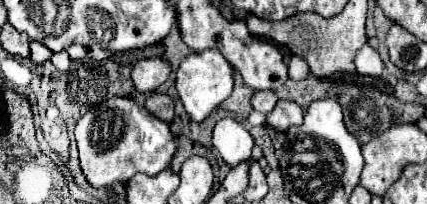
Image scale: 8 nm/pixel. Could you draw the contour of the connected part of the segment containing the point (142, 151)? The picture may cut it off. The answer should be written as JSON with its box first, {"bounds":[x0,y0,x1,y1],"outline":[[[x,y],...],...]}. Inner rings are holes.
{"bounds":[75,95,177,187],"outline":[[[119,95],[109,97],[105,105],[81,117],[75,127],[75,139],[79,145],[83,175],[93,187],[107,187],[117,181],[127,183],[135,173],[157,175],[171,165],[177,149],[167,121],[151,117],[143,105],[137,105],[131,97]]]}

